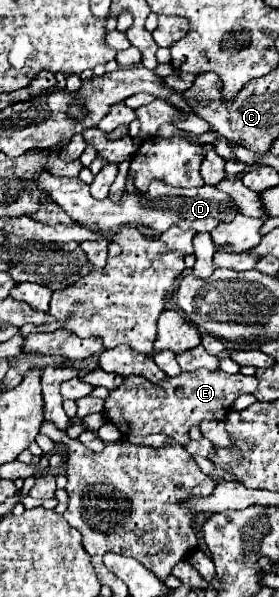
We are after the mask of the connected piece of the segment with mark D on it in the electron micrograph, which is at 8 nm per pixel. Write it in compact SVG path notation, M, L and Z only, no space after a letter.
M42 172L34 180L36 188L48 192L56 204L60 204L68 216L78 220L80 224L96 230L106 232L116 226L126 224L140 224L156 230L158 234L166 232L170 226L178 226L182 230L194 230L194 232L212 232L220 222L230 222L240 210L228 194L218 190L216 186L200 186L200 188L168 188L168 184L152 184L148 194L124 194L124 200L120 204L114 204L108 200L94 200L90 196L88 184L80 182L78 178L56 178L48 172Z

